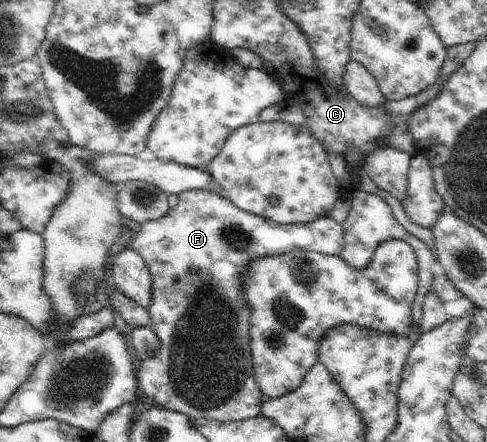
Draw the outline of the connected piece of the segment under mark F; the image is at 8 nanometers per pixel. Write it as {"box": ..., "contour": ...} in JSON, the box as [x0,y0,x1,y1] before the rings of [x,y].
{"box":[131,189,345,423],"contour":[[[190,189],[179,194],[178,205],[157,221],[145,222],[131,244],[146,263],[152,277],[149,313],[161,342],[155,355],[141,361],[137,371],[139,390],[169,411],[187,414],[191,419],[227,423],[260,415],[263,394],[255,379],[251,355],[250,313],[239,278],[249,264],[259,258],[283,255],[302,249],[338,255],[345,238],[343,226],[331,216],[305,225],[279,225],[272,219],[239,209],[230,199],[214,191]]]}

